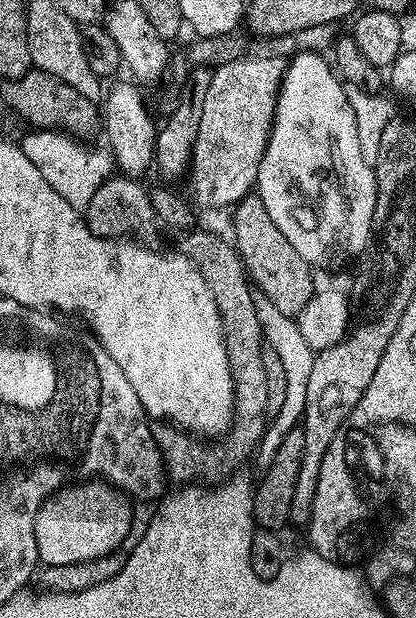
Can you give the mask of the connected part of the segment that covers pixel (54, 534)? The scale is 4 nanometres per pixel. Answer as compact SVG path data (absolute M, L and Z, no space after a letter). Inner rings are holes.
M77 481L66 485L42 503L35 517L35 545L44 566L75 565L112 555L133 527L133 507L128 495L104 481Z

